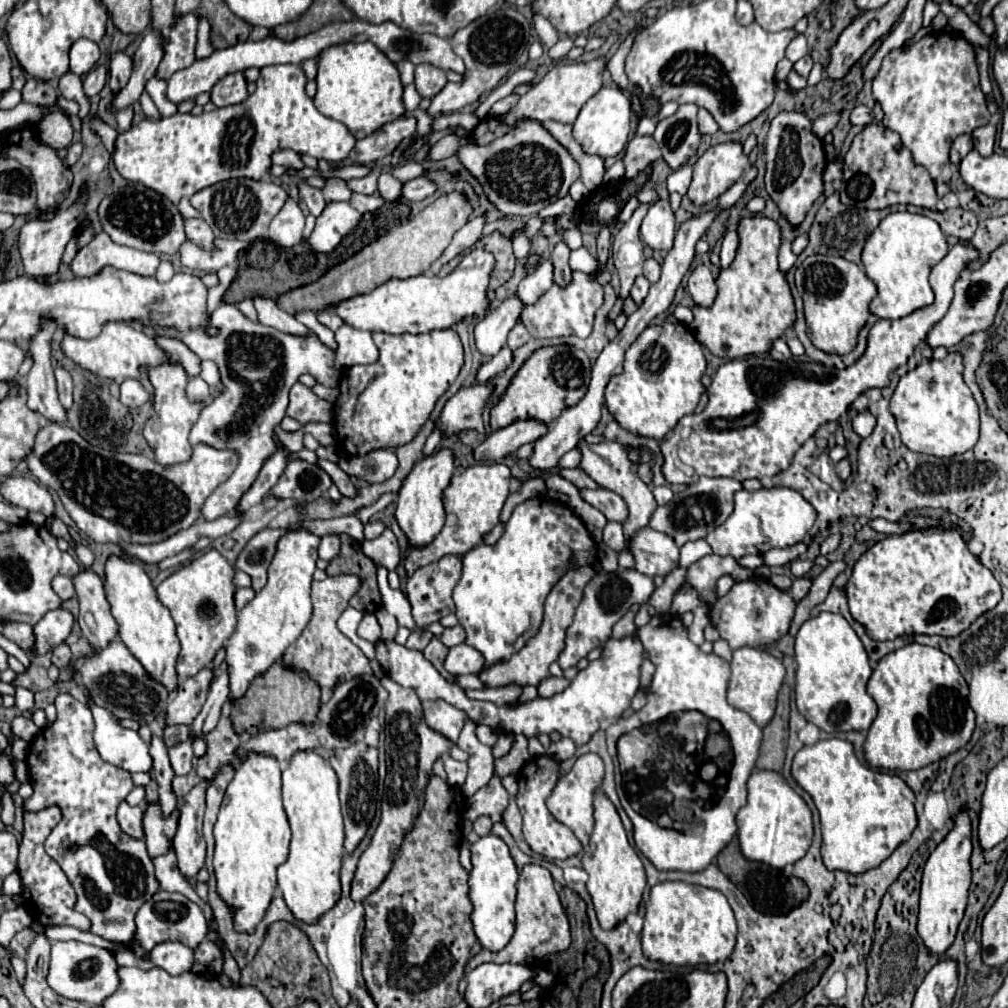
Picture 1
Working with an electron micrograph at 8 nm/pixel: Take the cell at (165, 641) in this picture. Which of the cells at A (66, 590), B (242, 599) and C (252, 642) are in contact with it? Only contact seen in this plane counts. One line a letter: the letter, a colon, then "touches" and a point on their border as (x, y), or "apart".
A: apart
B: apart
C: apart

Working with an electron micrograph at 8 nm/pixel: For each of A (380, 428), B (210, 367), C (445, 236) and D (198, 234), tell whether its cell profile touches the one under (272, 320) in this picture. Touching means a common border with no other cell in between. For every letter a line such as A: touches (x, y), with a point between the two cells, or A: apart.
A: apart
B: apart
C: touches (283, 309)
D: apart

